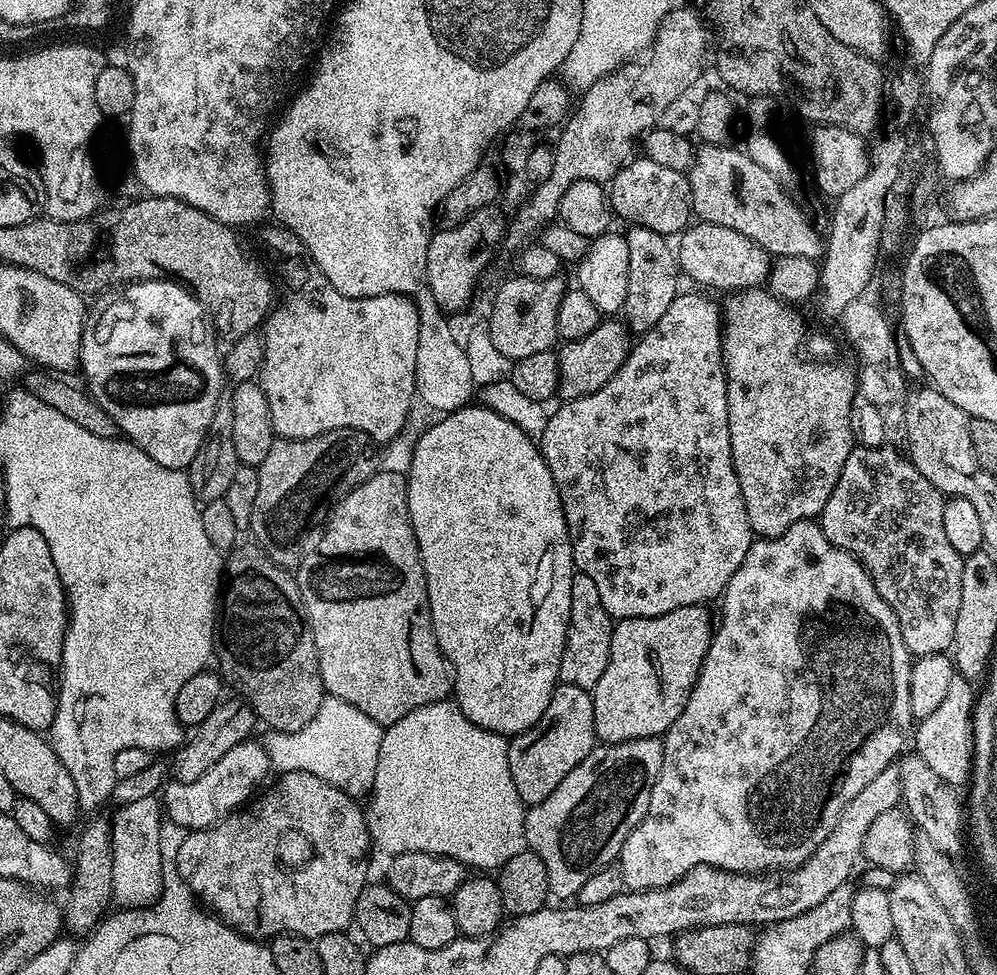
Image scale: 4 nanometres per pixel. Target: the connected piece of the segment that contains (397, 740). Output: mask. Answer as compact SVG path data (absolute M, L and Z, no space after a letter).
M452 698L418 706L384 728L368 802L368 835L371 843L387 854L425 852L448 856L472 870L498 870L526 848L526 806L520 801L518 790L514 790L514 778L510 778L508 740L470 722Z

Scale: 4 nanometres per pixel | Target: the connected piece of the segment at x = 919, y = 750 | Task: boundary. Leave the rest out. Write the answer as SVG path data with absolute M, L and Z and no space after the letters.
M953 675L952 681L946 686L946 696L935 707L934 712L925 720L915 725L916 748L915 755L920 756L947 784L962 786L969 783L972 775L974 737L973 713L974 696L972 698L971 681L960 675Z

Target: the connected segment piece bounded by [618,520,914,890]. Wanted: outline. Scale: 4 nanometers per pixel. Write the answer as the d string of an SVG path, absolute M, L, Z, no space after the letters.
M800 520L794 526L790 526L790 530L786 530L780 536L760 538L753 542L750 546L750 550L746 554L746 558L742 558L742 566L738 566L738 570L734 570L730 582L725 586L722 595L719 597L718 605L719 604L720 616L718 612L718 623L715 625L712 633L712 641L708 646L708 653L704 656L700 672L696 675L696 685L690 690L688 701L682 710L682 714L678 714L678 718L674 718L674 722L668 727L667 732L665 732L662 737L664 746L662 766L658 770L655 782L652 784L650 802L648 803L646 814L638 822L638 826L634 826L630 830L630 834L624 839L620 847L618 867L620 875L624 878L624 888L628 890L665 888L666 886L670 886L675 880L686 875L690 870L697 868L699 864L710 864L713 866L744 866L740 864L756 864L759 862L760 856L768 856L771 854L772 840L788 840L791 838L792 832L827 832L834 826L838 814L848 805L850 798L854 798L854 794L858 794L858 790L862 790L862 786L867 786L868 783L874 782L874 778L878 778L878 774L882 774L882 770L889 768L893 761L901 755L900 747L904 744L904 731L906 731L908 727L909 731L914 724L914 717L910 710L910 674L912 673L913 657L906 650L906 646L902 642L902 630L898 626L896 616L892 613L890 605L882 598L882 594L878 594L874 582L868 576L868 571L860 565L860 561L857 560L855 556L851 556L846 550L842 550L829 542L826 538L826 534L820 528L819 523L813 522L812 520Z

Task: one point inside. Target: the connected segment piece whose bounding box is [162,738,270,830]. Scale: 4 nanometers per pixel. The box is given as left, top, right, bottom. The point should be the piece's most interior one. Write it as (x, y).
(222, 789)

